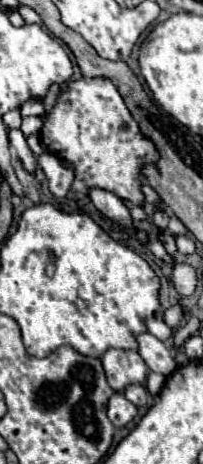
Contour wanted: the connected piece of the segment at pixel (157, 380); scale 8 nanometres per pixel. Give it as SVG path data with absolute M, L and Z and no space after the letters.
M150 372L148 374L148 392L152 394L152 396L156 396L160 390L162 390L162 386L164 386L164 376L162 374L154 374L154 372Z

